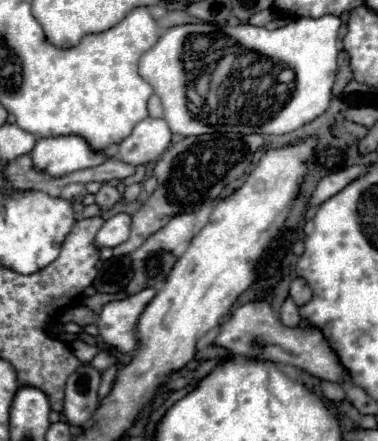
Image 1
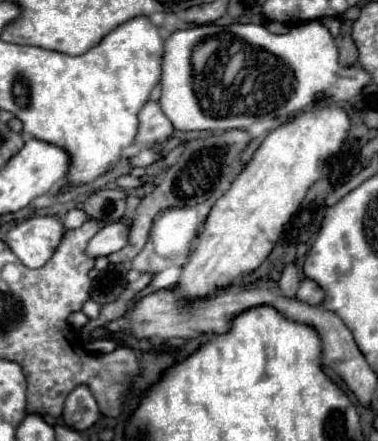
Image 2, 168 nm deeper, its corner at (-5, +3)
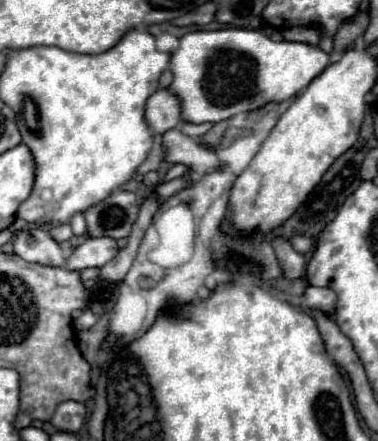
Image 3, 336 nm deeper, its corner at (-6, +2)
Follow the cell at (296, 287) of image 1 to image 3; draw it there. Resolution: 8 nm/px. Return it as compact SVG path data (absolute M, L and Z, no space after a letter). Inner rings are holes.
M308 286L300 298L300 306L310 310L322 310L322 312L332 312L336 306L336 294L330 288L318 288L318 286Z

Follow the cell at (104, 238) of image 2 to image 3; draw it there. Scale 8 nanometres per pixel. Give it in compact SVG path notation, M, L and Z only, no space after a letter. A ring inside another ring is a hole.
M110 236L86 238L66 260L68 270L84 270L90 266L102 268L118 254L118 242Z

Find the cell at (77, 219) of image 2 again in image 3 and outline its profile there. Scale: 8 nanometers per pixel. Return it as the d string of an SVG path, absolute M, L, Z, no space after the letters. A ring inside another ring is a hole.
M70 224L54 226L54 228L50 230L50 234L52 234L52 238L54 238L54 240L58 240L58 242L64 242L64 240L68 240L68 238L72 238L72 236L74 236L74 234L72 234Z

